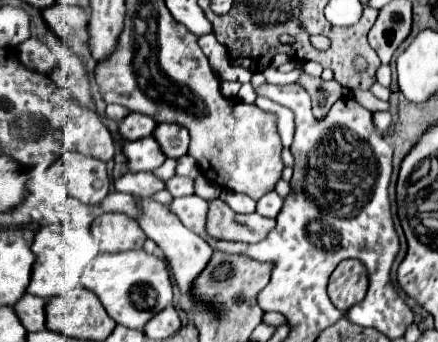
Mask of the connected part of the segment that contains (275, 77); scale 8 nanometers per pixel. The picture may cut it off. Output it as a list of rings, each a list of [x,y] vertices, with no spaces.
[[[270,65],[266,68],[262,74],[264,75],[267,83],[270,84],[293,84],[297,79],[297,71],[291,71],[291,73],[281,73],[276,67]]]

